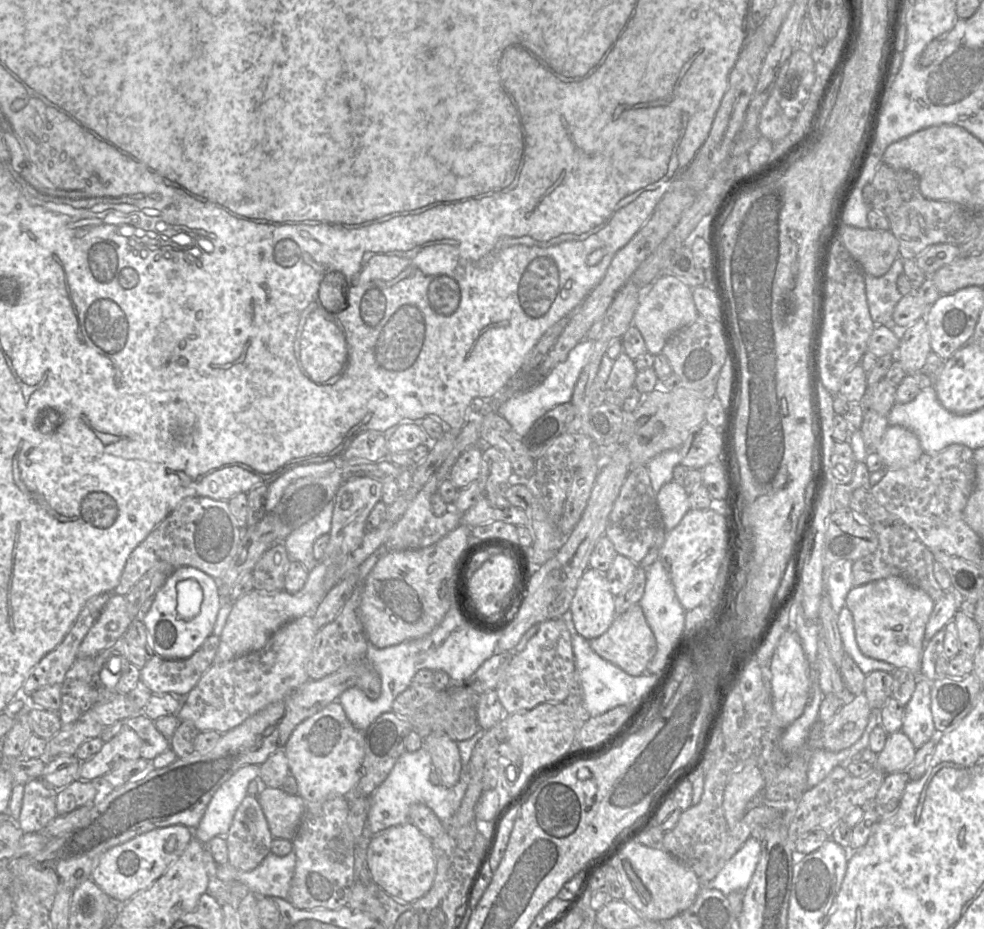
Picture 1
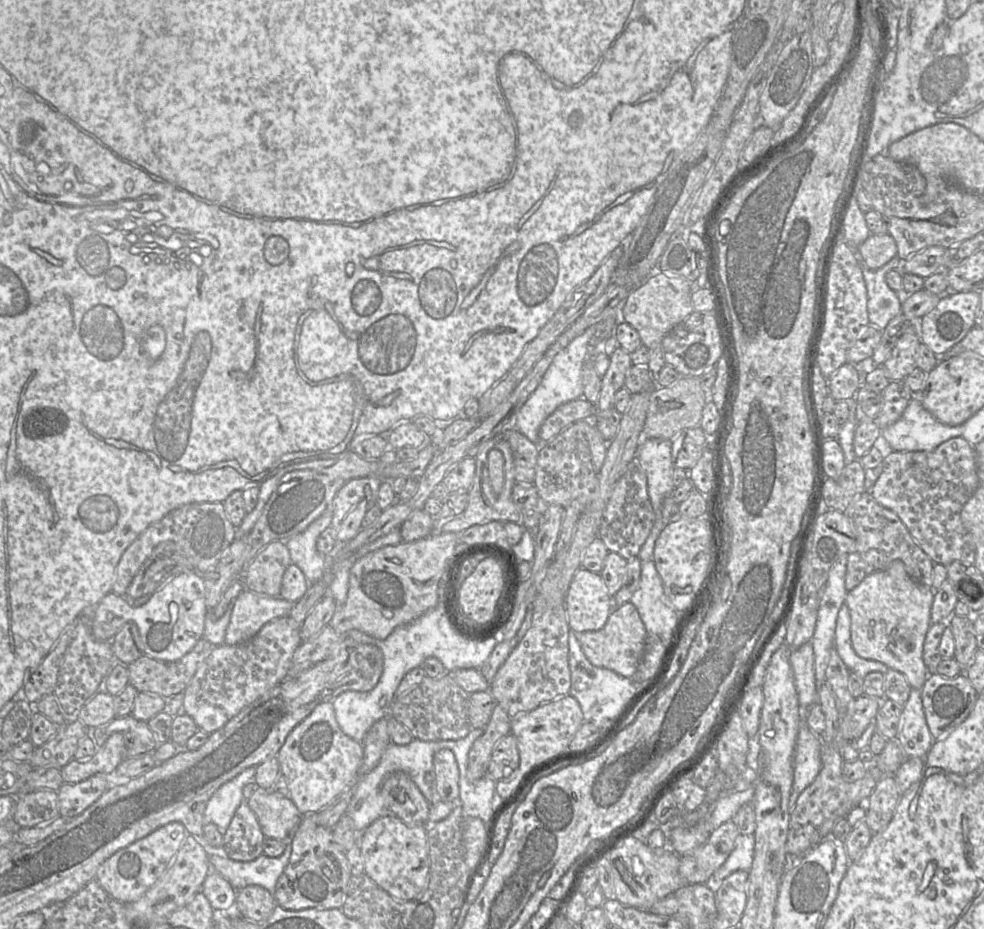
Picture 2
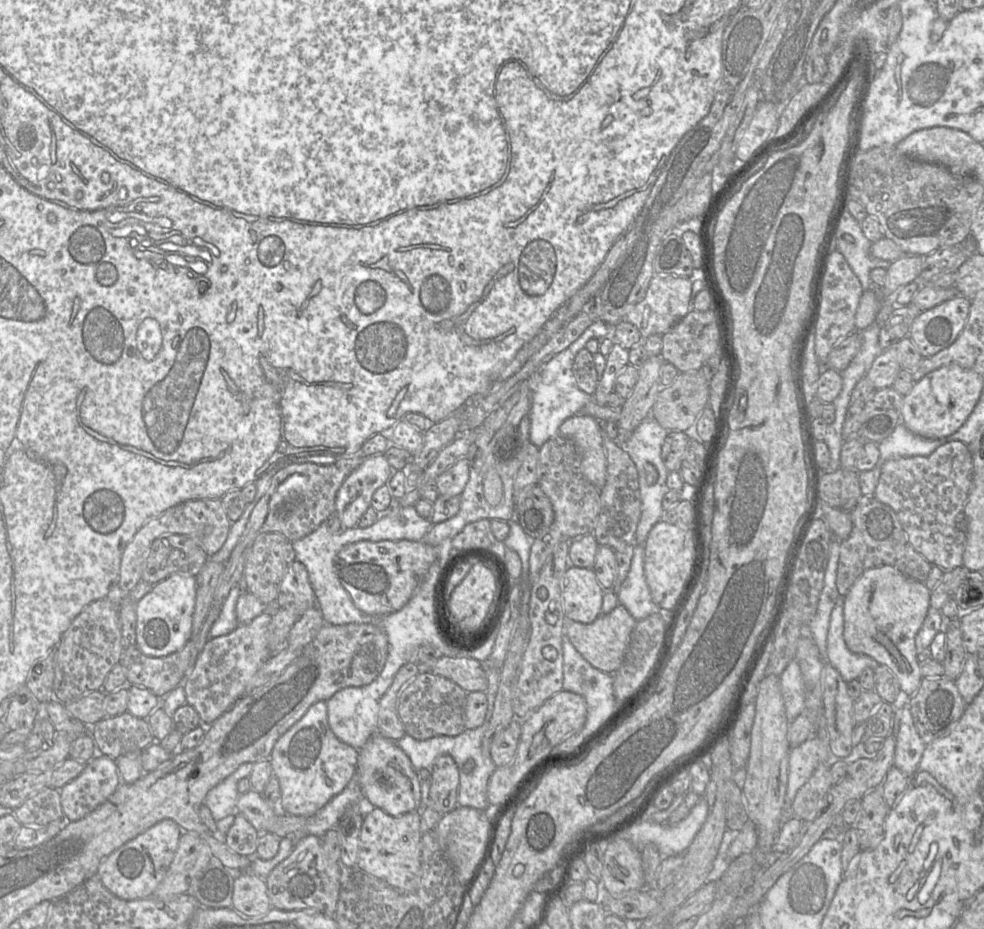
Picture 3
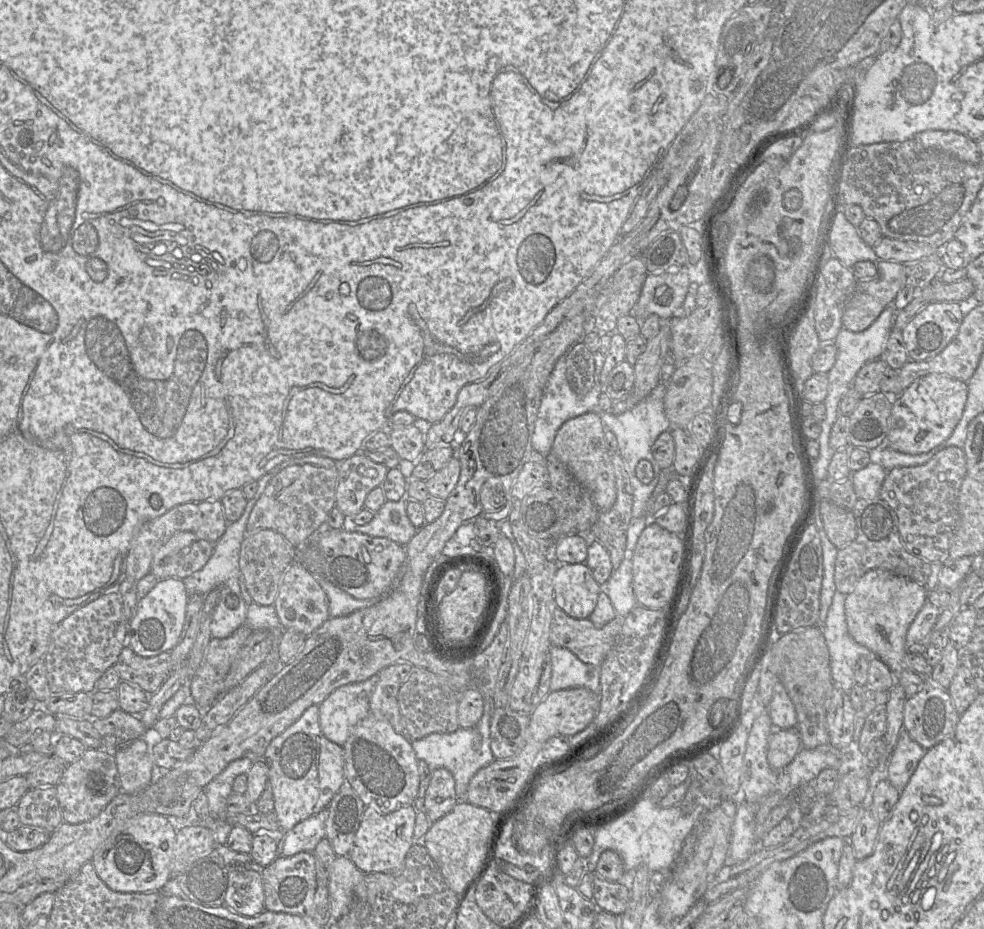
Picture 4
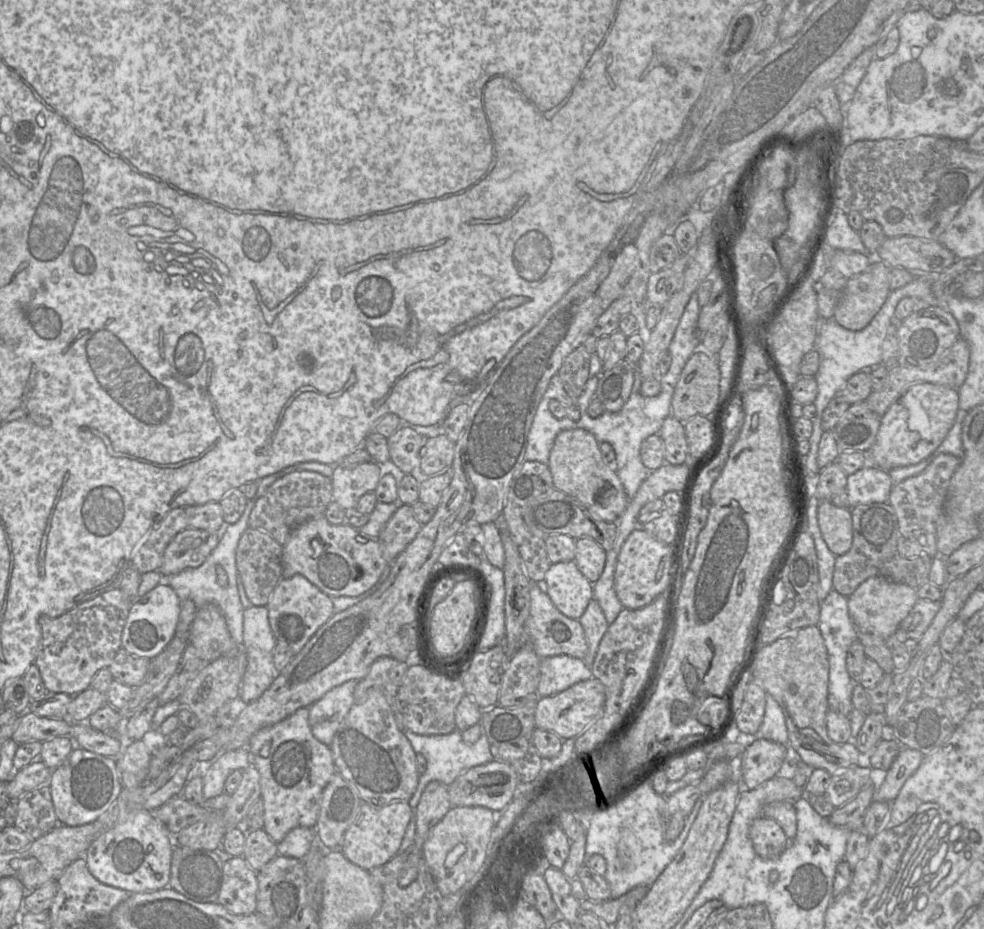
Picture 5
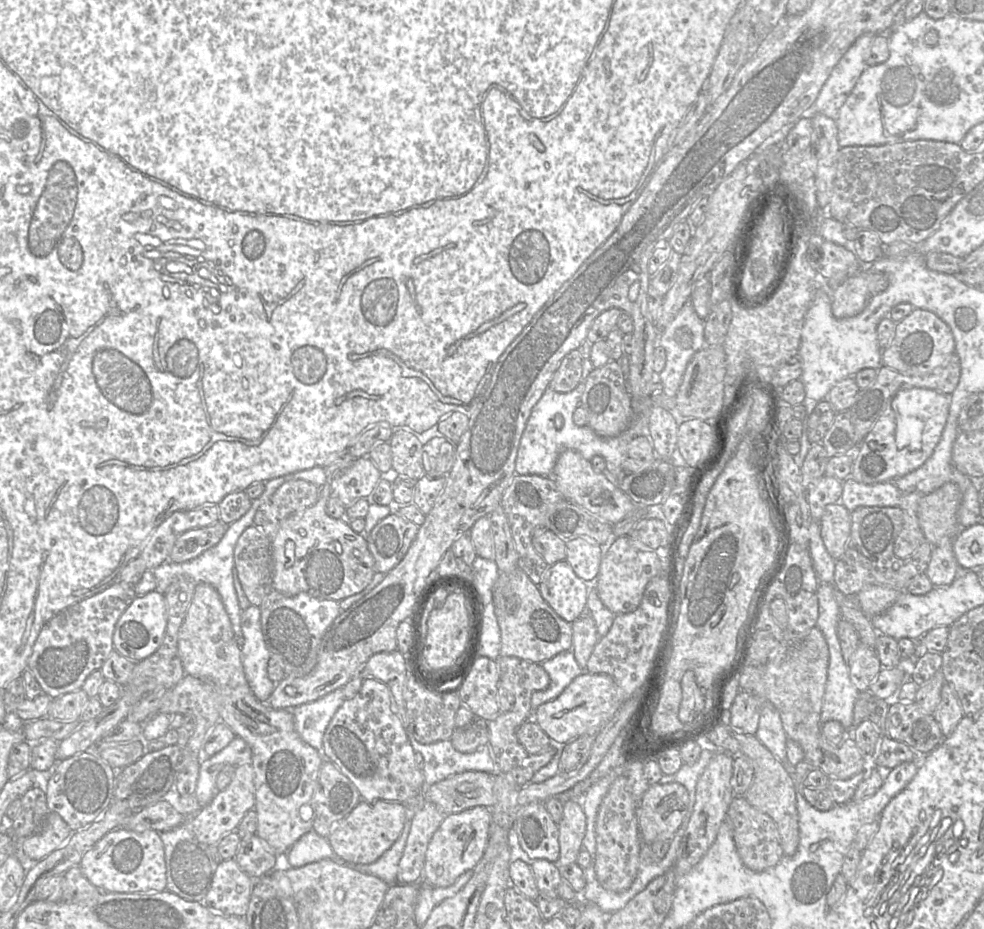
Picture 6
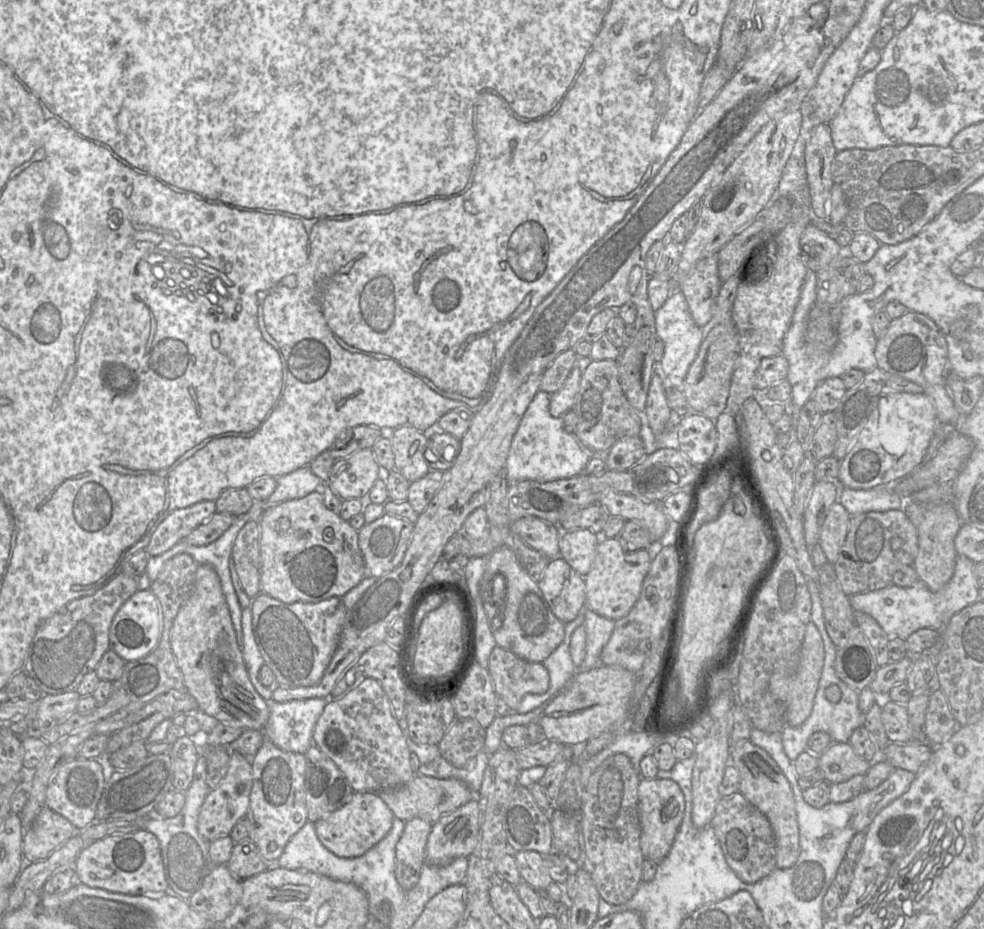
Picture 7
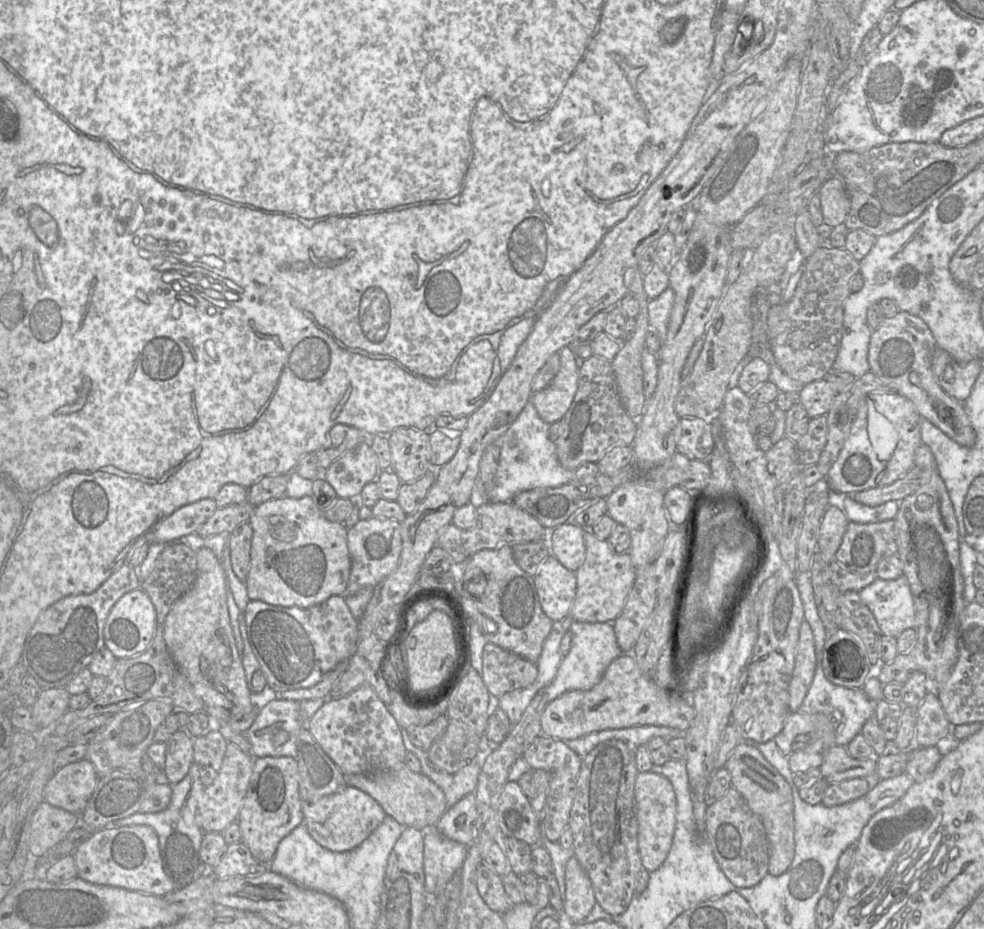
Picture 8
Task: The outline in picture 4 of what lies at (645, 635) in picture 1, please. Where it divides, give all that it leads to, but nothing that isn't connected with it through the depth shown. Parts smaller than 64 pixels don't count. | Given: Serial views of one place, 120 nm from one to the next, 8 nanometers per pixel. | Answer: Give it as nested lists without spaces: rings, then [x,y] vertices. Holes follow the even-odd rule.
[[[558,607],[552,618],[550,642],[570,650],[586,664],[600,666],[613,646],[624,618],[617,615],[602,628],[596,628],[589,618],[572,618]]]

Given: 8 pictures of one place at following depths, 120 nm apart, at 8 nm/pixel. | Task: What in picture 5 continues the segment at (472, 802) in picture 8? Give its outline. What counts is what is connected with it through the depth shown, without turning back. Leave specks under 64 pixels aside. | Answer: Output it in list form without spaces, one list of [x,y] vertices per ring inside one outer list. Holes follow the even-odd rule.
[[[453,806],[430,830],[422,846],[422,856],[442,896],[457,892],[482,873],[486,867],[485,859],[494,817],[500,812],[481,806]]]

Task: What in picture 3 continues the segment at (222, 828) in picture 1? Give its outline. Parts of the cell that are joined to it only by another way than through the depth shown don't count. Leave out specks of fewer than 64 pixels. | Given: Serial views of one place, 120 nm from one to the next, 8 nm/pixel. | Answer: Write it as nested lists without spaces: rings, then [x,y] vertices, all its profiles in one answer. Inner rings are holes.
[[[243,763],[231,775],[212,788],[206,795],[203,804],[206,805],[217,822],[231,814],[237,814],[239,792],[238,782],[249,778],[254,763]]]

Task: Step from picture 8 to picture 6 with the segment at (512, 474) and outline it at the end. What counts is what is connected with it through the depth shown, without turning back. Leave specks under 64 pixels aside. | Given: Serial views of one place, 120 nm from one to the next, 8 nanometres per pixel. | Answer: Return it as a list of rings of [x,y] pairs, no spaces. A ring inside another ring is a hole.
[[[584,380],[581,381],[576,388],[570,392],[559,393],[548,387],[542,397],[532,408],[532,412],[526,423],[526,427],[521,436],[516,462],[515,462],[515,474],[517,475],[539,475],[539,476],[552,476],[556,461],[565,449],[573,449],[579,452],[585,459],[591,462],[594,456],[600,455],[606,461],[606,468],[608,475],[610,475],[615,481],[621,474],[627,474],[622,472],[621,465],[626,458],[626,452],[628,445],[632,439],[637,436],[648,434],[648,405],[640,404],[639,407],[635,407],[639,411],[637,422],[623,431],[616,437],[601,437],[597,435],[589,426],[577,426],[573,421],[573,413],[580,405],[581,398],[585,389]],[[557,414],[563,416],[563,425],[560,429],[557,429],[554,423],[554,418]]]

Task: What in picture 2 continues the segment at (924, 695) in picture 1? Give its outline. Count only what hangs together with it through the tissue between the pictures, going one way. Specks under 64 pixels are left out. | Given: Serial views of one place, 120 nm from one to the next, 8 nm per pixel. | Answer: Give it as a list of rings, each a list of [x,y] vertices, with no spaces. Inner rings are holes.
[[[911,689],[900,716],[896,741],[908,758],[925,758],[934,743],[925,718],[921,689]]]

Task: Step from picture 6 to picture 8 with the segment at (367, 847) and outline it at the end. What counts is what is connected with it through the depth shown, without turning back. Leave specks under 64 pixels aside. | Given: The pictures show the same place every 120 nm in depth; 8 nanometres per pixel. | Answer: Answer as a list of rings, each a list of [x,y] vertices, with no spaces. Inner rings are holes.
[[[344,786],[334,794],[316,801],[302,800],[304,821],[311,837],[322,847],[334,852],[349,851],[359,846],[387,815],[380,804],[364,791]]]

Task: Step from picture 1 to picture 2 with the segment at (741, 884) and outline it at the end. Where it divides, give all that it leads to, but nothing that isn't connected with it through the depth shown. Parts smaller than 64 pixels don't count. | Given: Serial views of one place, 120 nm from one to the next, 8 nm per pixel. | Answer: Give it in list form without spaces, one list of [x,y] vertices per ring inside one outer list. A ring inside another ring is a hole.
[[[739,834],[735,840],[733,851],[727,860],[708,879],[706,885],[713,892],[716,892],[722,881],[737,870],[750,871],[755,854],[754,834]]]

